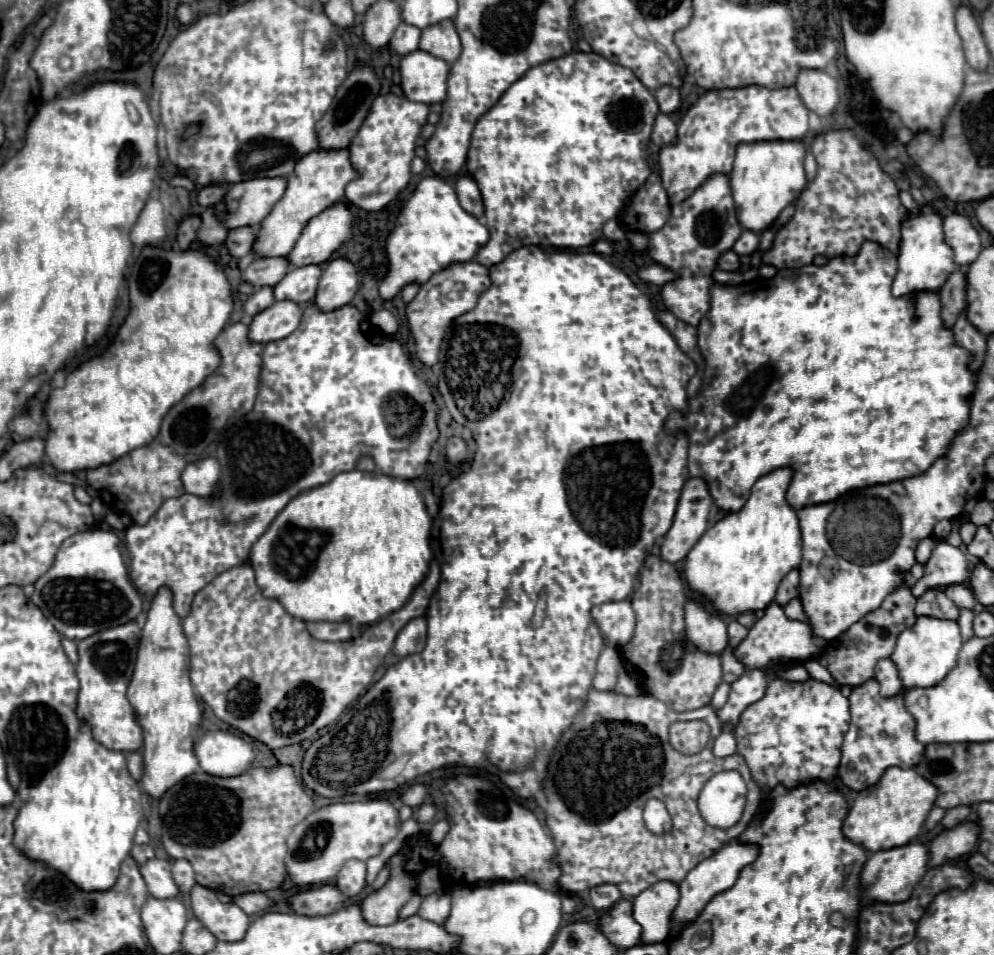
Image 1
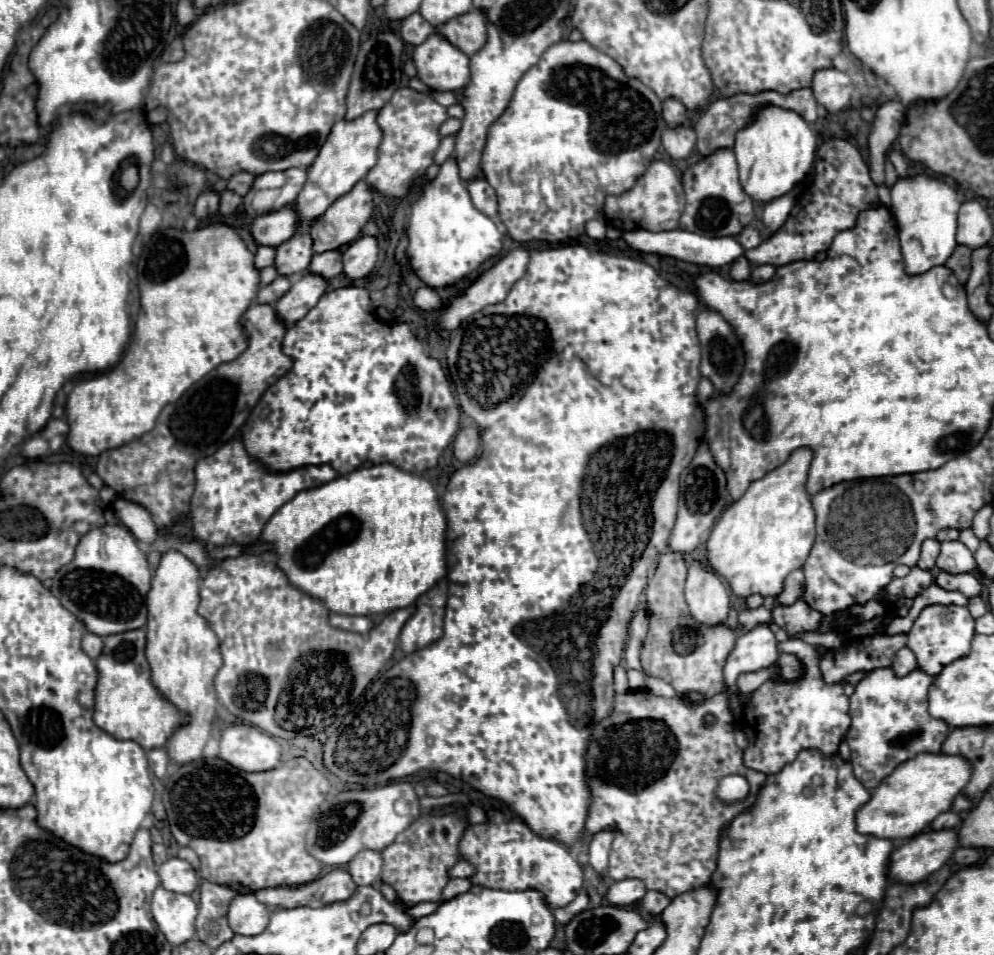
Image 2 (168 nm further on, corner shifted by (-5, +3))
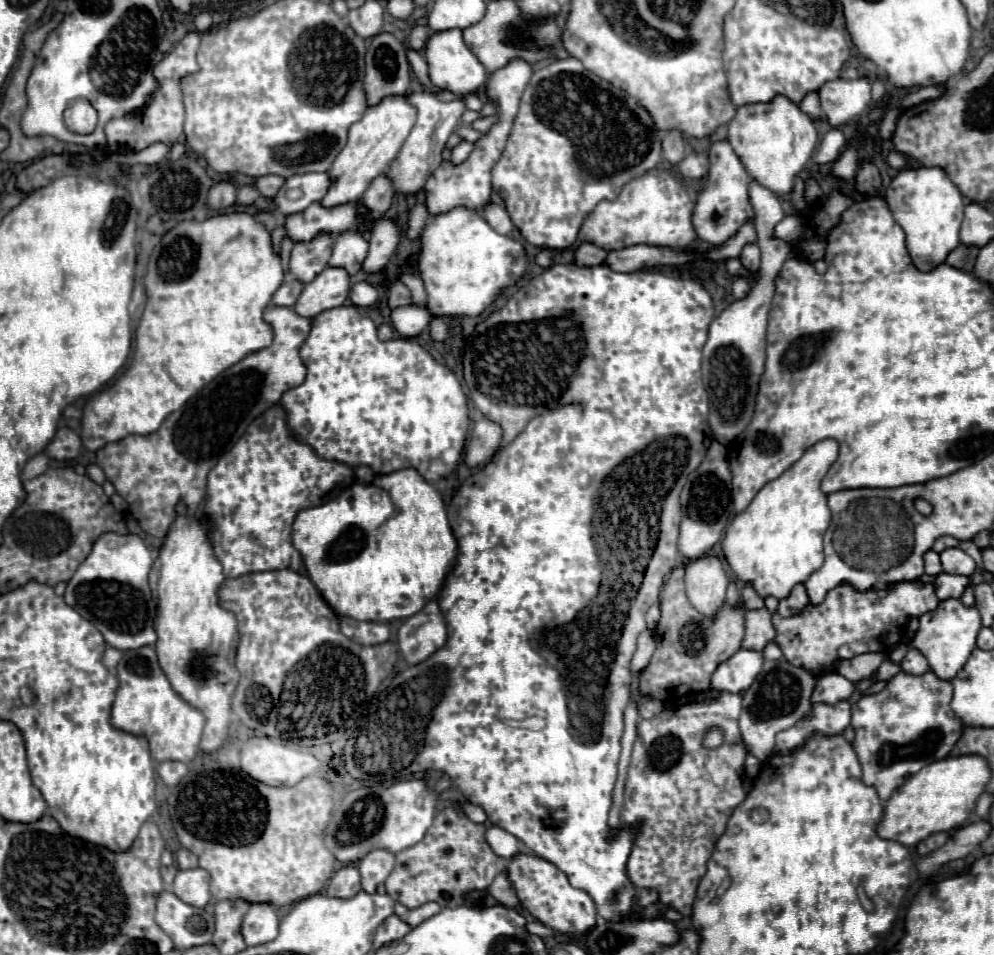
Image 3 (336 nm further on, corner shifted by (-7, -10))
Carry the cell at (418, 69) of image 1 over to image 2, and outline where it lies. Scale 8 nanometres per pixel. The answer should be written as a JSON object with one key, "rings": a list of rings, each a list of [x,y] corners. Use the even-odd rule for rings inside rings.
{"rings":[[[433,32],[413,52],[417,78],[435,92],[459,92],[469,82],[469,56]]]}

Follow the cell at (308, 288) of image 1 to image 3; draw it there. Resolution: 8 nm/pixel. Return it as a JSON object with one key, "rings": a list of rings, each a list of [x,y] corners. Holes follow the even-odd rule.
{"rings":[[[359,229],[345,231],[335,241],[329,265],[343,267],[349,271],[349,275],[355,275],[361,269],[363,259],[367,257],[367,251],[369,251],[369,243]]]}

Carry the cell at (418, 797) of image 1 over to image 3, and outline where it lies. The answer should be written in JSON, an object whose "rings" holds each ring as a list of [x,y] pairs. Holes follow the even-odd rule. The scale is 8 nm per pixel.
{"rings":[[[467,803],[467,805],[463,805],[463,811],[465,811],[465,815],[471,819],[471,821],[475,821],[475,823],[483,823],[487,817],[485,817],[485,811],[479,807],[479,805],[471,805],[471,803]]]}

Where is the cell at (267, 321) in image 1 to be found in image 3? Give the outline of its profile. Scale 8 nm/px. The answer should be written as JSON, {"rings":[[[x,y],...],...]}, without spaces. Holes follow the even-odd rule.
{"rings":[[[325,267],[311,283],[305,285],[295,311],[303,317],[315,317],[325,309],[341,307],[351,289],[351,277],[343,267]]]}

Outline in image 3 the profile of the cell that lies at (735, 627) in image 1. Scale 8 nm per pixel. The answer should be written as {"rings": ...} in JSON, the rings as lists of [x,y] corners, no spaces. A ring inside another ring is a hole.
{"rings":[[[765,607],[755,609],[755,611],[747,611],[743,649],[761,651],[773,639],[775,639],[775,629],[771,625],[771,613]]]}

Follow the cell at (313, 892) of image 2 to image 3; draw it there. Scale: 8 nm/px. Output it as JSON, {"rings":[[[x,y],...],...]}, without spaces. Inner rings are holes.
{"rings":[[[349,863],[349,865],[343,865],[329,881],[329,887],[327,887],[327,895],[329,897],[353,897],[357,891],[361,889],[361,883],[359,883],[359,869],[355,863]]]}

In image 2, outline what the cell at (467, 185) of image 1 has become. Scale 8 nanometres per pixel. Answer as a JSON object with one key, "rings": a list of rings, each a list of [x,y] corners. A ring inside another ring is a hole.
{"rings":[[[483,178],[469,180],[467,182],[467,192],[469,192],[471,202],[477,210],[487,214],[489,218],[493,218],[497,214],[497,198],[495,198],[493,188],[487,184],[487,180],[483,180]]]}

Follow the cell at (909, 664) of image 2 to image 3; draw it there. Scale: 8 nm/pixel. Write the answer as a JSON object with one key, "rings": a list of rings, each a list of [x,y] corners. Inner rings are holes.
{"rings":[[[911,647],[909,653],[905,655],[905,659],[901,661],[901,669],[905,673],[911,673],[911,675],[923,675],[923,673],[929,671],[929,663],[927,663],[927,659],[923,657],[923,653],[919,649]]]}

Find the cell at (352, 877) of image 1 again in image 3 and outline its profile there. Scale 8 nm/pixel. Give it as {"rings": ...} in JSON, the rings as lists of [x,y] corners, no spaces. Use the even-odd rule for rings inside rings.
{"rings":[[[375,849],[359,861],[361,871],[361,887],[363,891],[373,893],[379,883],[387,879],[387,875],[395,867],[395,855],[387,849]]]}

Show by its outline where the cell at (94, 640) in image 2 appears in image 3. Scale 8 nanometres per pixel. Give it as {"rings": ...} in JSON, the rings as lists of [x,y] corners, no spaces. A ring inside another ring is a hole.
{"rings":[[[107,647],[107,651],[105,651],[105,657],[103,657],[103,663],[105,663],[105,667],[109,669],[109,671],[113,671],[115,667],[117,667],[117,663],[119,663],[119,659],[121,659],[121,651],[119,649],[115,649],[115,647]]]}

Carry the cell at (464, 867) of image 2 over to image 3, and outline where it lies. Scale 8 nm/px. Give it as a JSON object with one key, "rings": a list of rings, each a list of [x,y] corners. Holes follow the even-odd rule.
{"rings":[[[505,869],[495,877],[495,881],[493,881],[493,883],[491,883],[491,887],[487,889],[487,893],[489,893],[495,901],[503,903],[505,907],[517,907],[517,905],[519,905],[517,893],[515,893],[515,889],[511,887],[511,883],[509,883],[509,879],[507,879],[507,871],[505,871]]]}

